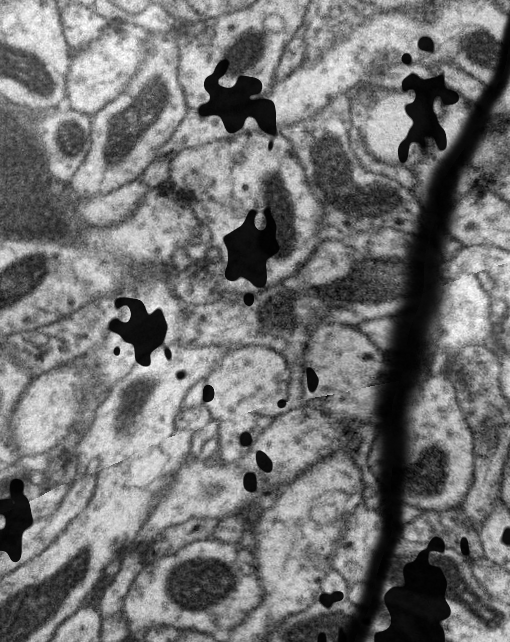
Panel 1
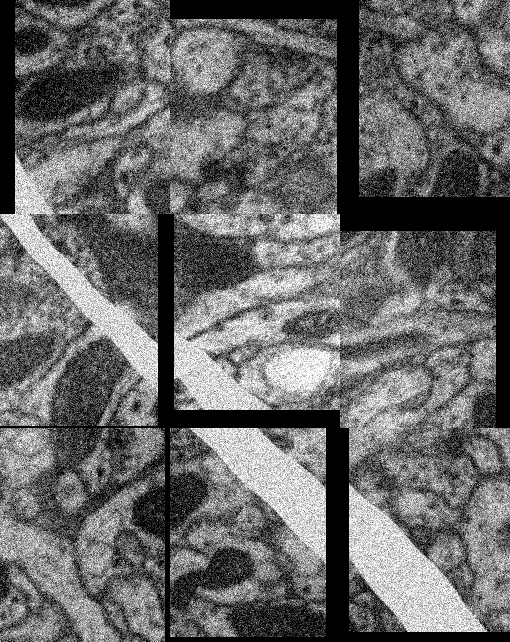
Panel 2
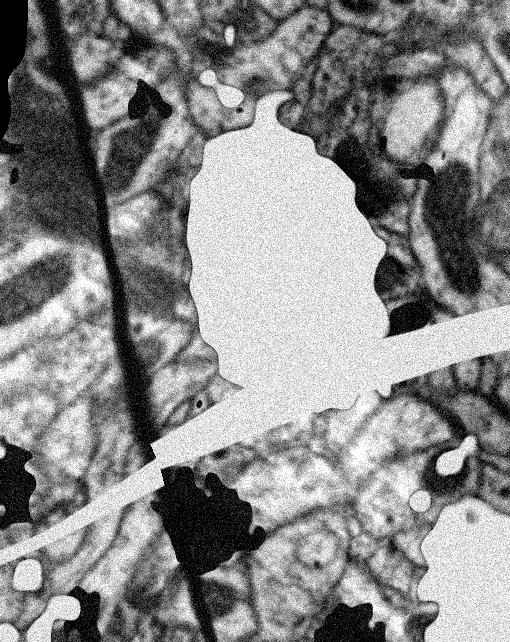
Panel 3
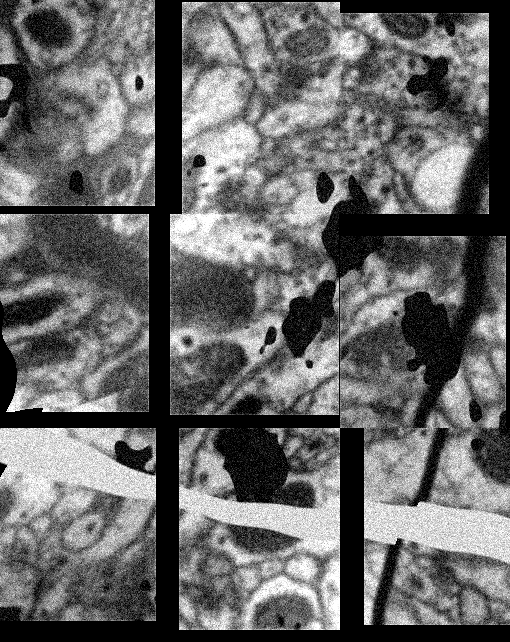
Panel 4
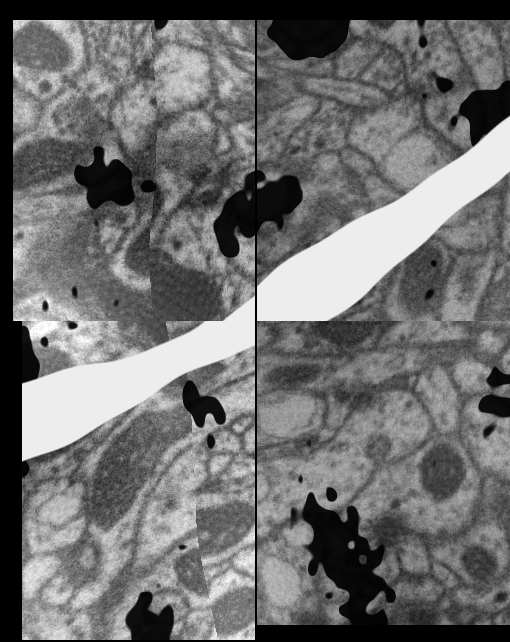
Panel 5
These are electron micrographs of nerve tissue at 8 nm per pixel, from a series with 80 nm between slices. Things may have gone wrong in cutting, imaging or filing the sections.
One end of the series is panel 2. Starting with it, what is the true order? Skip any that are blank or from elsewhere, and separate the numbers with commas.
2, 5, 4, 3, 1

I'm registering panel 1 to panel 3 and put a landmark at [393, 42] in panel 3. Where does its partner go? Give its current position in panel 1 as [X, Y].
[363, 46]

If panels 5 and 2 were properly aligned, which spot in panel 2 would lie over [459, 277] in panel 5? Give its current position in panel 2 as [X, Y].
[492, 190]

